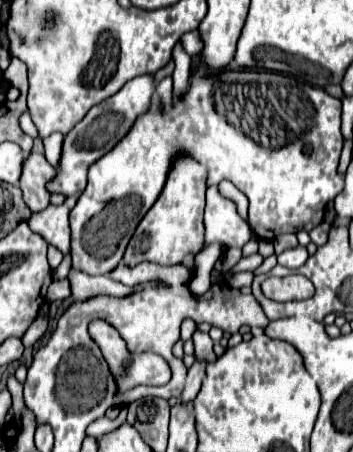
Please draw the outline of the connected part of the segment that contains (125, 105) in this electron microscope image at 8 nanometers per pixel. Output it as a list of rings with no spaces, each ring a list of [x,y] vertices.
[[[144,73],[128,81],[116,95],[94,105],[86,113],[86,117],[64,137],[60,169],[58,169],[58,175],[48,183],[48,189],[52,193],[64,193],[68,197],[74,193],[82,193],[82,189],[86,187],[90,165],[96,163],[100,157],[104,157],[108,151],[112,151],[124,139],[124,135],[128,135],[136,119],[150,109],[154,89],[156,89],[154,77],[150,73]]]

